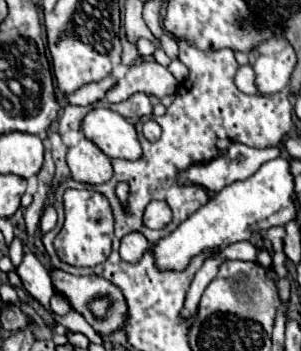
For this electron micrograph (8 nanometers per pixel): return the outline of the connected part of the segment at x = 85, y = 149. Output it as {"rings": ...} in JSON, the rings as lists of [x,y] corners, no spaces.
{"rings":[[[85,137],[67,151],[67,165],[71,169],[71,177],[81,183],[97,185],[113,177],[111,159]]]}

